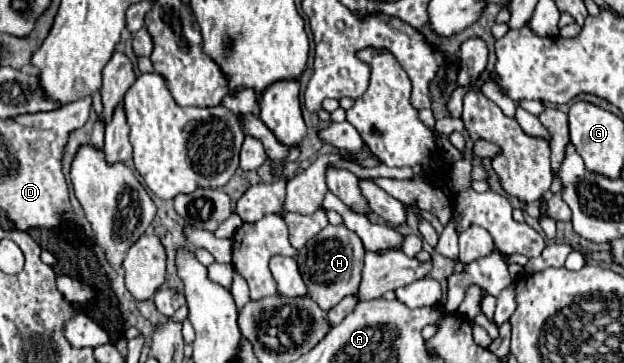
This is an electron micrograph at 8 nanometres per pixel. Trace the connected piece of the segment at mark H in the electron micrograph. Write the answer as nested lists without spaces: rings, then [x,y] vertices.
[[[327,225],[325,229],[321,229],[321,233],[307,241],[307,245],[299,249],[297,255],[297,265],[307,285],[309,297],[321,309],[327,311],[333,305],[337,305],[343,297],[355,295],[357,285],[361,281],[363,255],[365,255],[363,241],[359,237],[353,237],[353,233],[345,225]]]

